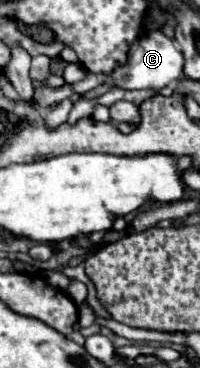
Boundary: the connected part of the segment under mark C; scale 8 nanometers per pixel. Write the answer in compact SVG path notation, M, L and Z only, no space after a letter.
M152 30L142 34L128 50L128 60L122 66L116 66L112 72L114 86L122 90L138 90L138 88L152 88L160 90L172 82L178 82L184 76L184 56L176 48L176 44L162 34L160 30Z

